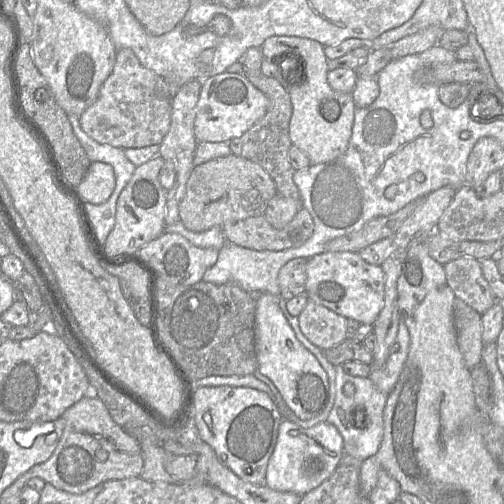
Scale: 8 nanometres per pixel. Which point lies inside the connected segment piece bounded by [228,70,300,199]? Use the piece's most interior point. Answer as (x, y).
(267, 143)

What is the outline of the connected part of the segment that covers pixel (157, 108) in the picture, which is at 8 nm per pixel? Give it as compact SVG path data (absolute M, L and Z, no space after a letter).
M118 49L113 70L97 99L79 116L80 125L101 144L122 149L159 145L170 126L171 99L170 87L160 75L145 68L131 49Z

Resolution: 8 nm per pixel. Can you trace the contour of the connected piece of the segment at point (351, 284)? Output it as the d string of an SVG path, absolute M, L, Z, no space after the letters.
M323 252L307 260L305 294L333 312L373 325L384 306L385 273L354 252Z

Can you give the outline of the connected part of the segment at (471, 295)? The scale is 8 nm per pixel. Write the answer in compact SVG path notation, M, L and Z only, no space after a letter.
M461 257L443 265L447 283L456 298L461 299L480 315L496 301L485 279L480 261Z

